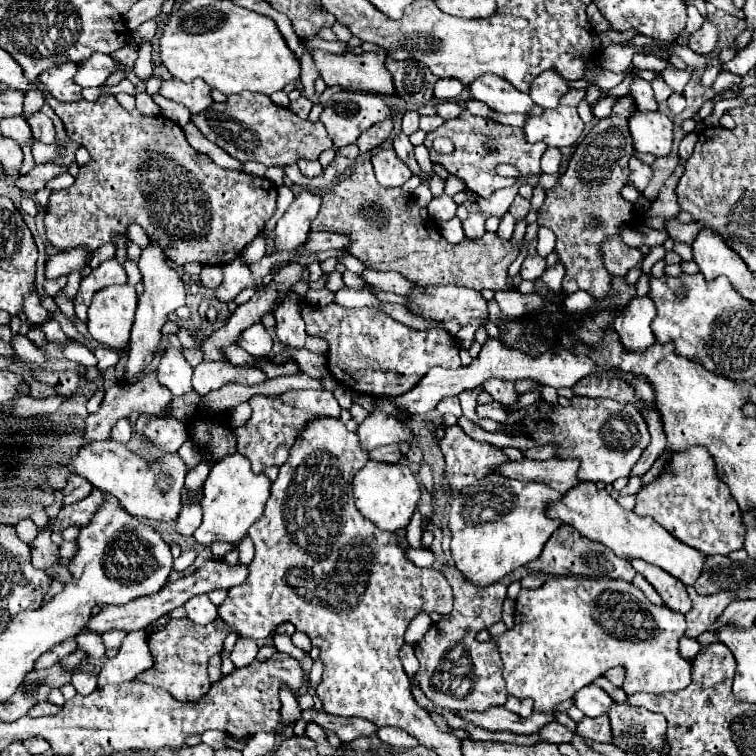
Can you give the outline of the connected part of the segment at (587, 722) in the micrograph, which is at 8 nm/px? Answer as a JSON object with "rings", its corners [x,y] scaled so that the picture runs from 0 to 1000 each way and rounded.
{"rings":[[[795,944],[790,950],[771,950],[769,955],[763,955],[763,971],[769,976],[776,976],[782,981],[792,981],[792,984],[811,984],[811,971],[808,971],[808,958],[806,958],[806,947]]]}

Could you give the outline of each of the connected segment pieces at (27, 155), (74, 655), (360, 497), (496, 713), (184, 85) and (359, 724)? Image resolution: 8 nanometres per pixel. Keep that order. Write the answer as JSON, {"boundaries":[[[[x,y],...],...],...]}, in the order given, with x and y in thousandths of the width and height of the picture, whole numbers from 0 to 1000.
{"boundaries":[[[[36,188],[36,190],[28,193],[28,196],[30,196],[30,209],[33,209],[33,212],[30,212],[30,220],[21,226],[26,233],[46,220],[46,212],[44,212],[44,204],[41,204],[41,188]]],[[[99,860],[99,862],[94,862],[89,870],[83,870],[78,878],[83,881],[83,886],[89,886],[89,889],[97,889],[97,886],[102,886],[104,884],[104,878],[107,878],[107,873],[110,870],[115,870],[115,865],[110,862],[110,860]]],[[[485,611],[467,632],[467,656],[475,677],[488,685],[504,701],[530,701],[544,690],[546,677],[552,675],[557,648],[546,624],[536,614],[507,614]]],[[[652,934],[649,939],[642,939],[636,944],[607,942],[607,947],[631,960],[642,960],[644,966],[673,966],[681,971],[710,971],[718,960],[737,952],[734,944],[716,944],[710,939],[700,950],[689,950],[689,947],[668,939],[668,934]]],[[[231,103],[218,106],[210,116],[210,124],[229,135],[247,140],[253,146],[253,151],[263,151],[282,138],[279,114],[266,103],[253,106],[253,108],[239,108]]],[[[433,944],[433,963],[446,966],[454,981],[467,981],[478,974],[483,976],[499,974],[499,963],[491,955],[483,955],[480,950],[446,950]]]]}

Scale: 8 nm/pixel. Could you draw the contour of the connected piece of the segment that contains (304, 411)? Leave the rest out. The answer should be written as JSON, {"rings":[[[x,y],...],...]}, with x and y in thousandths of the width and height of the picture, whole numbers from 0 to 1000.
{"rings":[[[406,516],[403,521],[369,521],[369,524],[335,524],[329,529],[335,548],[332,553],[311,569],[313,595],[329,606],[332,622],[345,627],[353,616],[374,616],[382,606],[385,590],[393,585],[396,571],[419,553],[448,553],[451,537],[443,524],[433,516]]]}

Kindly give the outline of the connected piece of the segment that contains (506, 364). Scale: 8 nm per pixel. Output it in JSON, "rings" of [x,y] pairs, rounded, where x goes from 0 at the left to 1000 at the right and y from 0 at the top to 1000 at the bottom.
{"rings":[[[647,447],[642,452],[642,458],[634,466],[634,474],[626,476],[623,484],[610,484],[603,489],[587,487],[573,487],[567,489],[567,495],[562,495],[562,500],[557,500],[557,505],[541,516],[541,521],[530,521],[525,526],[520,526],[522,540],[533,548],[538,548],[541,553],[549,553],[554,548],[565,548],[567,542],[573,542],[578,537],[578,532],[583,526],[591,524],[604,524],[612,516],[626,516],[634,508],[639,508],[644,500],[663,500],[663,503],[689,503],[689,500],[700,500],[700,503],[710,503],[718,511],[731,511],[731,513],[745,513],[745,511],[758,511],[761,505],[766,505],[771,497],[790,492],[792,487],[784,484],[784,479],[776,471],[761,471],[747,460],[739,463],[726,463],[721,468],[716,468],[713,474],[700,474],[692,466],[668,460],[660,450]]]}

